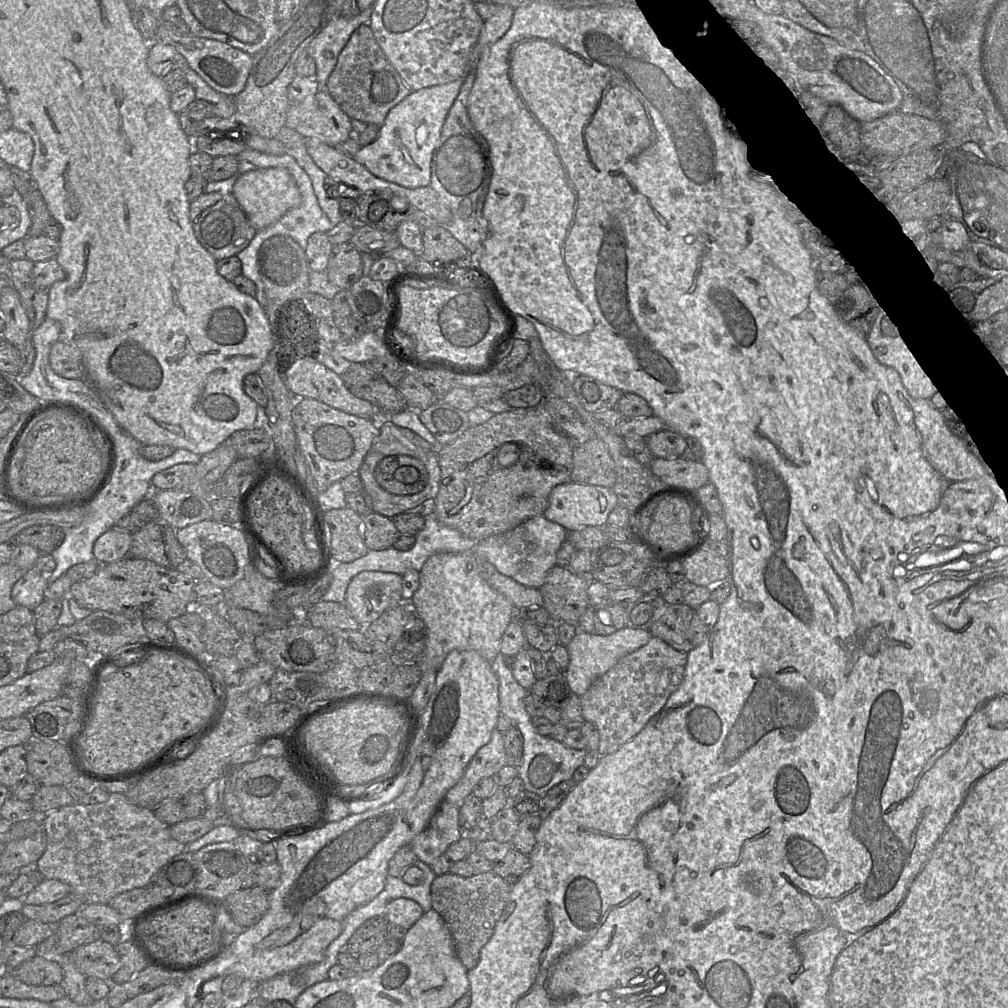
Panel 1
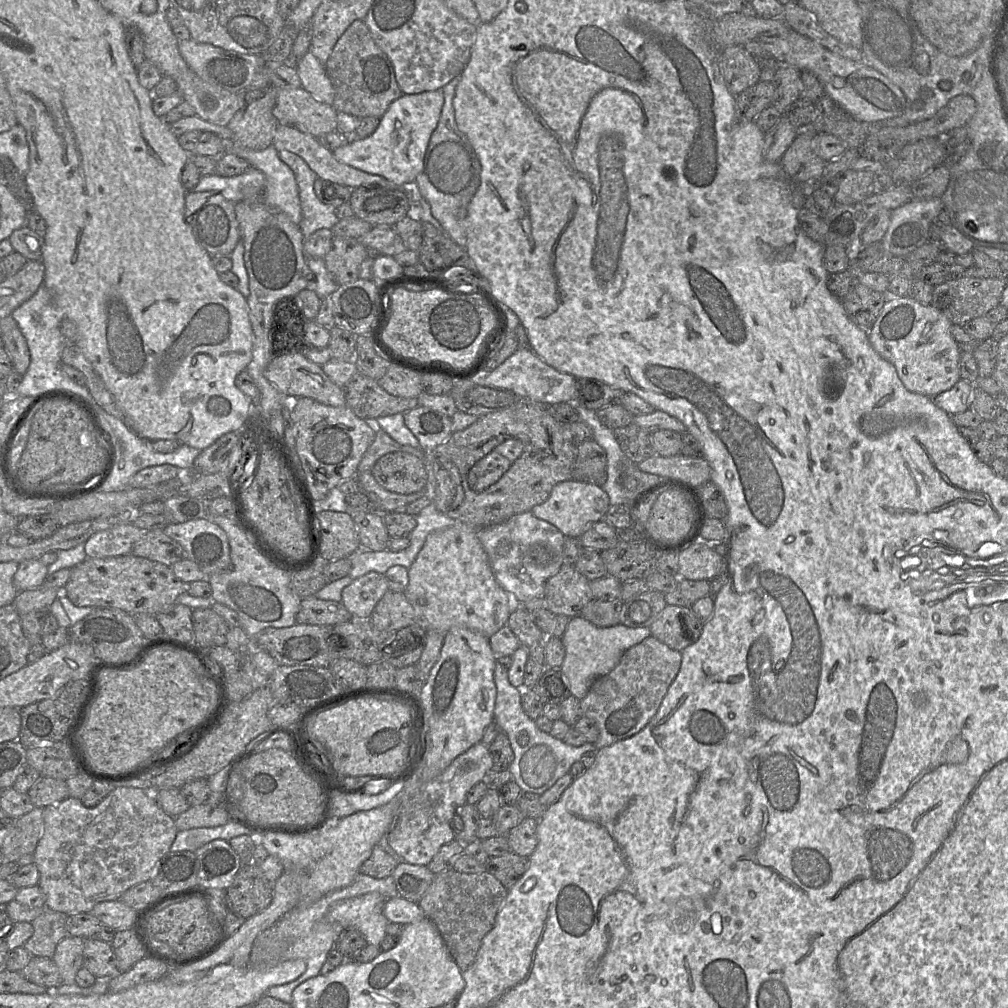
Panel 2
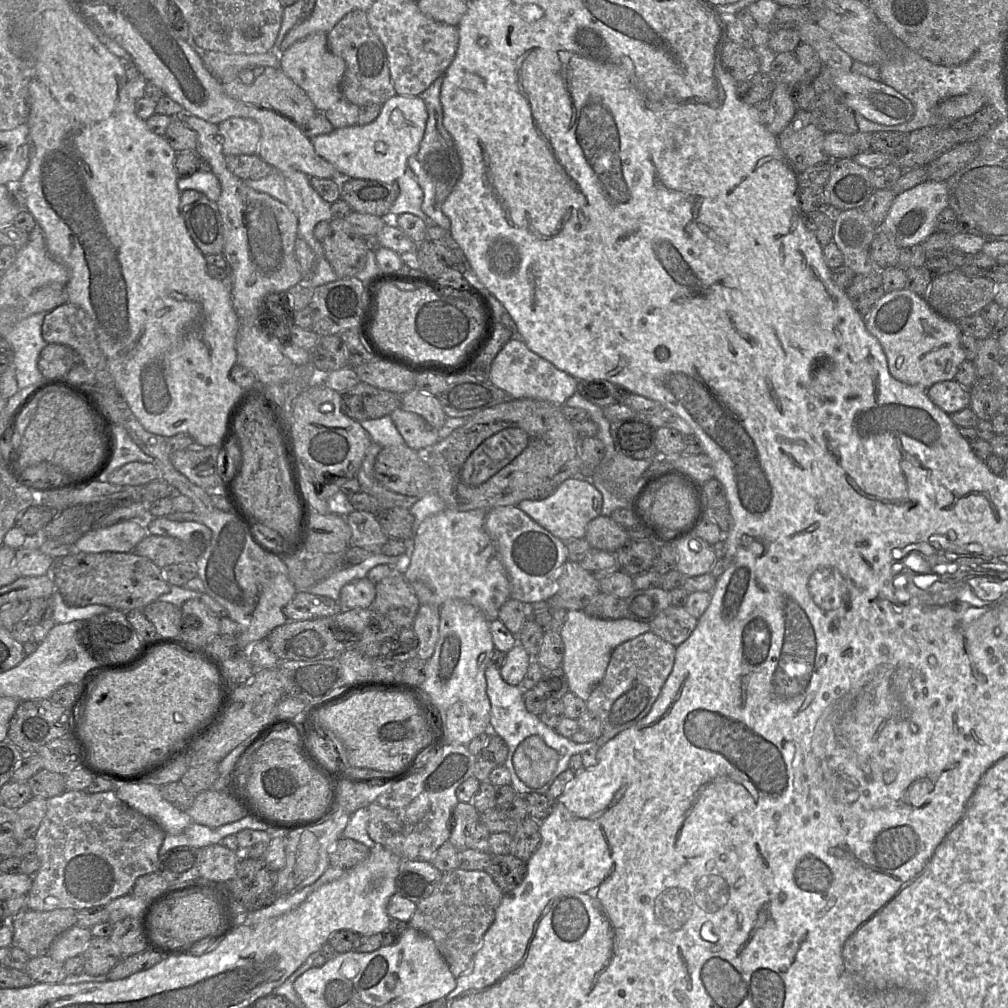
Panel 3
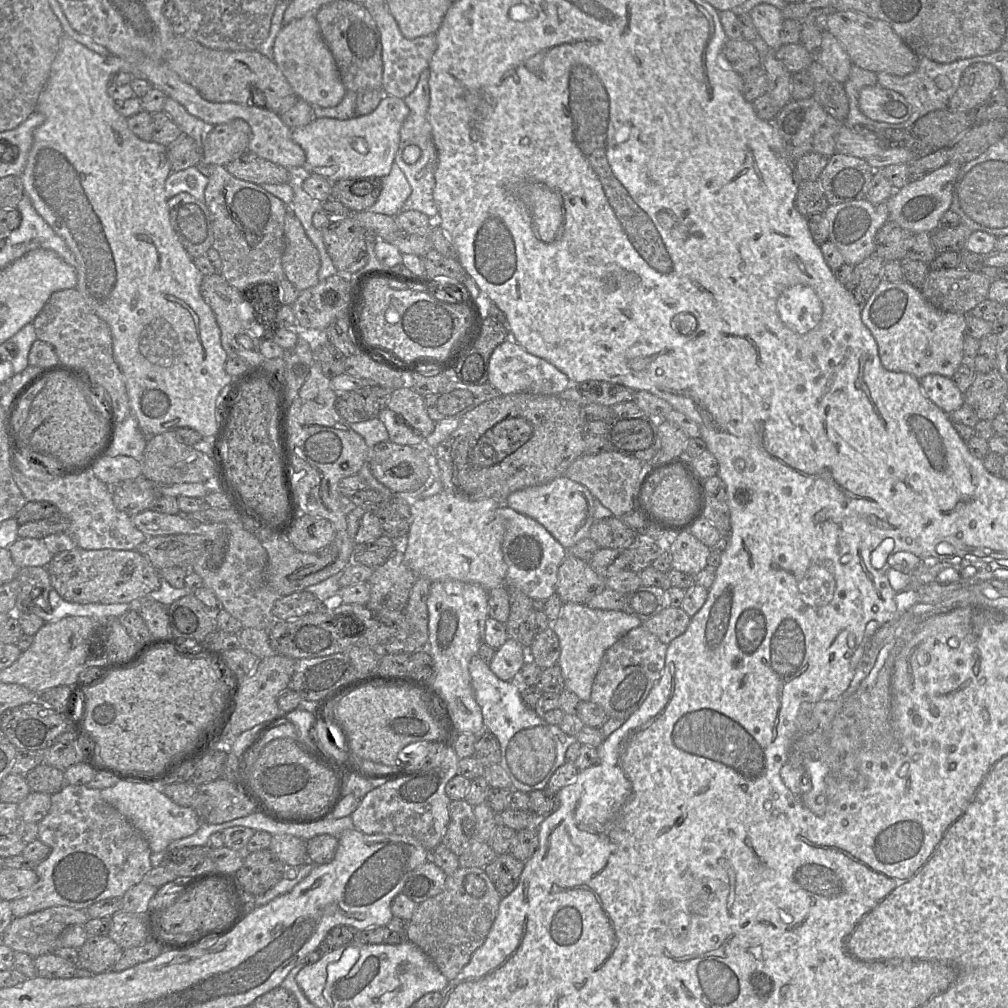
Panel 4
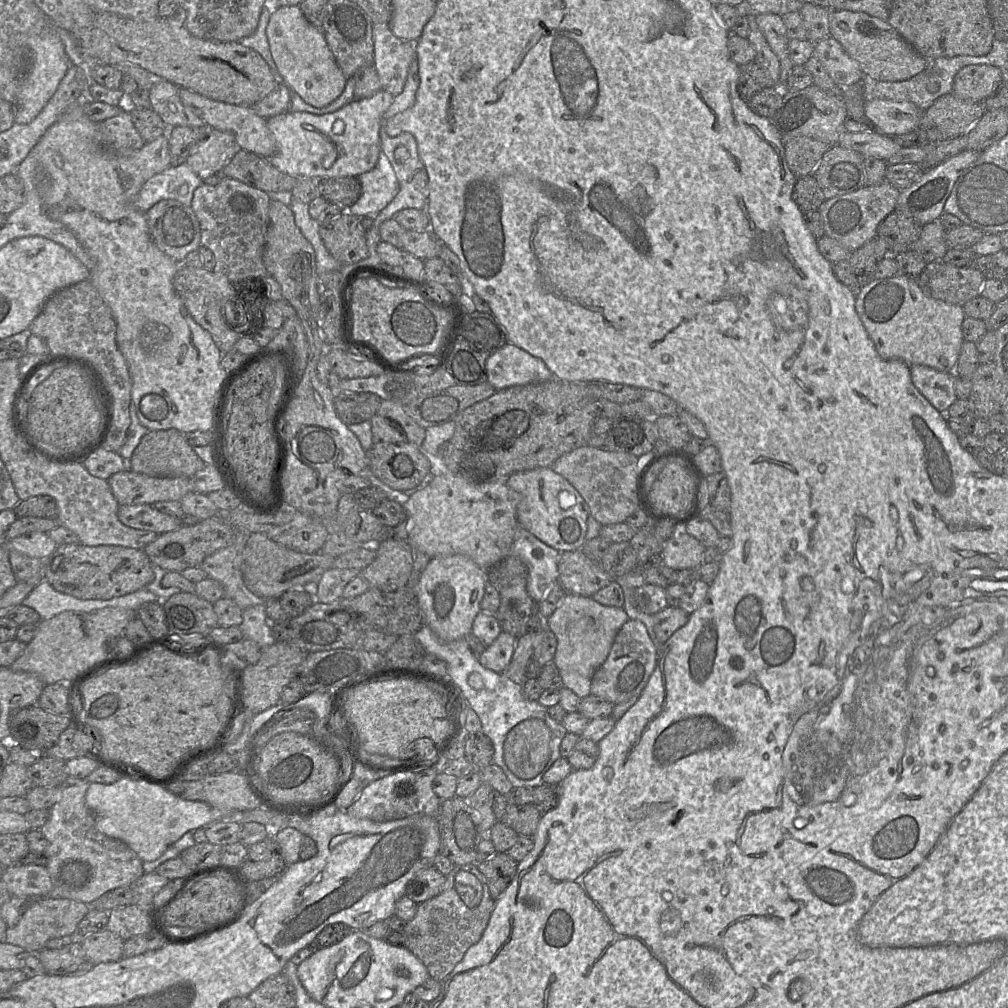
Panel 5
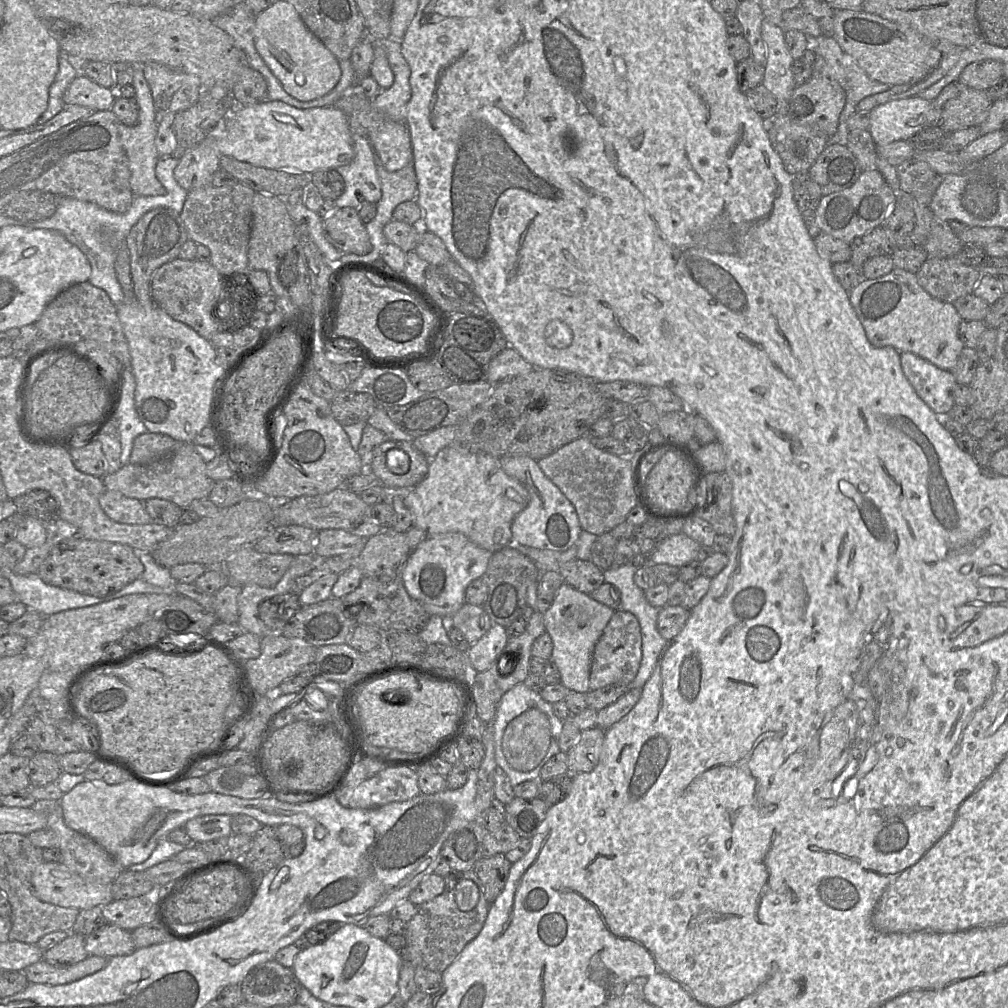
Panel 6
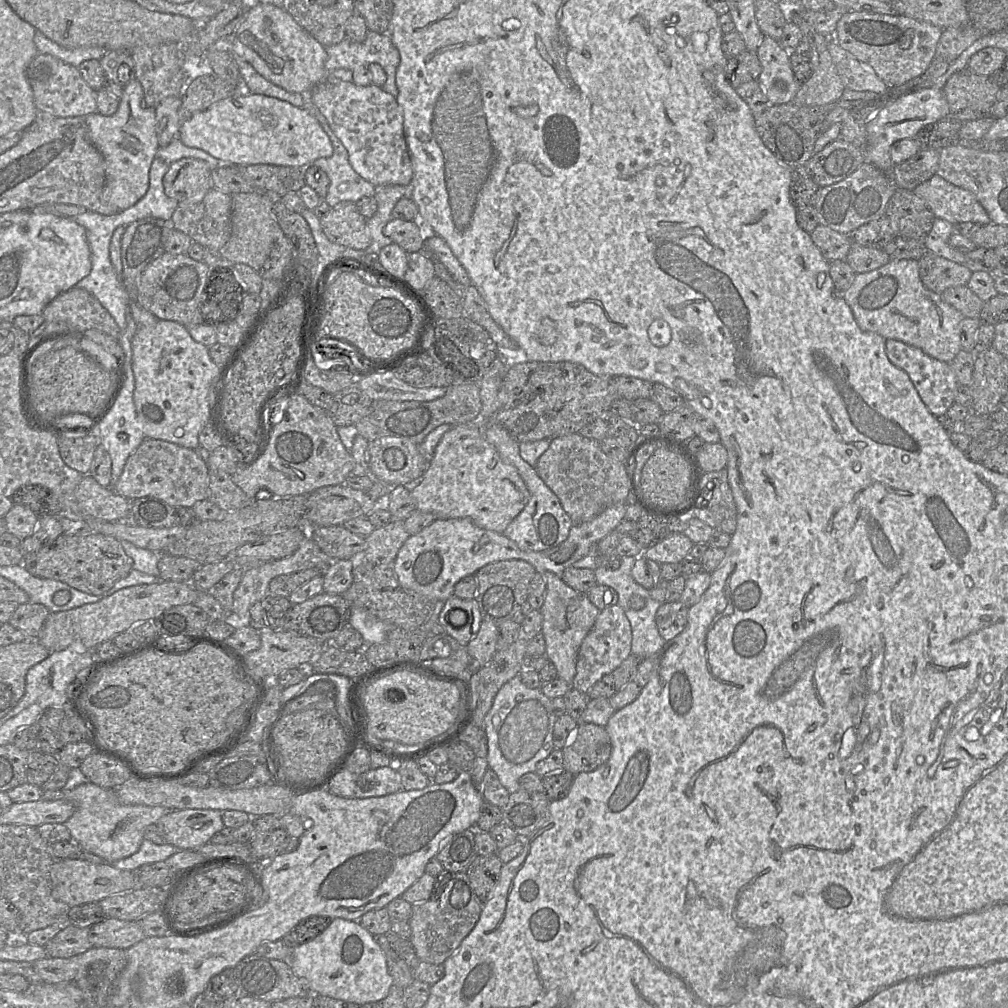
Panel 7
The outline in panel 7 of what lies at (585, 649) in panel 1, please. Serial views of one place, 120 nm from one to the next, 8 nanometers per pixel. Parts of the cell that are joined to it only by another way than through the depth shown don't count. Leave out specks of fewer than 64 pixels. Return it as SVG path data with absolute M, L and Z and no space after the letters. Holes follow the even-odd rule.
M549 571L540 574L546 582L544 603L538 610L542 615L541 633L545 639L545 656L556 667L558 678L572 685L580 645L600 611L591 603L587 594L575 591L560 576Z

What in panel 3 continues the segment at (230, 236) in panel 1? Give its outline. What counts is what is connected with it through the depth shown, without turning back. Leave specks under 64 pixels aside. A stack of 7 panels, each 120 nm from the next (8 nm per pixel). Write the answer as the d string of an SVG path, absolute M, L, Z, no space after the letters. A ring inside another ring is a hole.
M184 190L180 194L179 212L192 240L204 256L222 253L224 229L215 201L196 190Z

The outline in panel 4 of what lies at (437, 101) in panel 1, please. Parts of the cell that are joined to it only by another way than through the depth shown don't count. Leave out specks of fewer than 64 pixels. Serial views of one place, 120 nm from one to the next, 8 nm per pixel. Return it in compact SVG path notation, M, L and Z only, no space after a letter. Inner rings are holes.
M383 95L377 108L367 115L355 115L346 120L316 117L311 123L292 129L291 136L305 152L306 160L300 169L303 177L315 174L330 182L359 177L384 177L389 174L399 148L400 130L409 115L409 108L403 99L391 95Z

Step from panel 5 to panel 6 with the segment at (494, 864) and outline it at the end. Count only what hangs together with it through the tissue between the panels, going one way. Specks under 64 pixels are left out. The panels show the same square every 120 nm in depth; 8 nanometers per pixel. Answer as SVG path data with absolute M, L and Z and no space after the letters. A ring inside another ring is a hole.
M503 853L482 858L475 863L473 870L483 884L485 898L490 904L503 891L511 865Z

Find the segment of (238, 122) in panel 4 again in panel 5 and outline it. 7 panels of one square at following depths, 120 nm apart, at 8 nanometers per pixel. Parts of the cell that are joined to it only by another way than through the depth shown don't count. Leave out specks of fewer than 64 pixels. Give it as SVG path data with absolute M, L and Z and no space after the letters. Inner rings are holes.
M208 129L204 138L191 150L186 164L201 179L223 171L241 148L231 132Z

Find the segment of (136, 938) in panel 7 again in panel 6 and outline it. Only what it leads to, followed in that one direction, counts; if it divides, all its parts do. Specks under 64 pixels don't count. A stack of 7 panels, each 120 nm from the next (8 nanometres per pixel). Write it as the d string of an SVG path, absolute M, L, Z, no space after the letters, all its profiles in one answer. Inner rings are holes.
M106 924L85 937L85 950L88 956L111 959L133 953L136 948L131 931Z

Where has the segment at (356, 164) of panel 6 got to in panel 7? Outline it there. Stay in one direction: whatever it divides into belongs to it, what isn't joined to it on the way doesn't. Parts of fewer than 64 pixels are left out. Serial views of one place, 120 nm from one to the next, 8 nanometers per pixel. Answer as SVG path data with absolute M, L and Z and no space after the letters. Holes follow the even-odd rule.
M311 92L304 95L302 107L317 119L333 146L333 154L330 157L319 158L312 163L322 169L329 178L329 188L324 201L333 207L342 201L356 203L362 197L374 196L375 186L364 180L351 167L347 150L331 130L326 118L312 102Z

